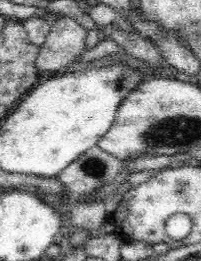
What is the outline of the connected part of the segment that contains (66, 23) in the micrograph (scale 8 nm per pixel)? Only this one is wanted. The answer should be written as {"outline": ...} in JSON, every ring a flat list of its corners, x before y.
{"outline":[[61,17,49,26,46,42,39,47,35,67,42,70,63,70,77,64,77,56,87,51,87,31,70,17]]}

